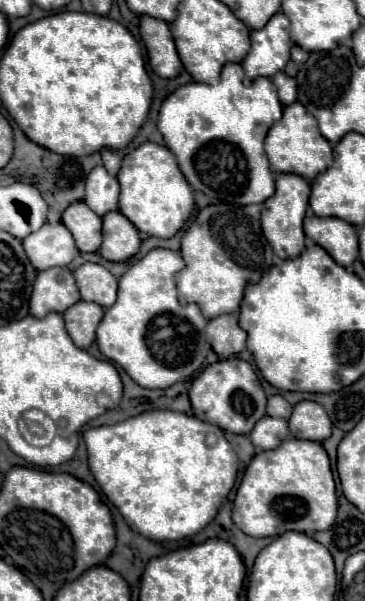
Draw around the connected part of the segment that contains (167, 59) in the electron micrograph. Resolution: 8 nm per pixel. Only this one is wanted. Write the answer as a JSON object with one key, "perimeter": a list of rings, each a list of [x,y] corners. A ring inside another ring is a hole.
{"perimeter":[[[142,17],[140,19],[140,37],[148,51],[148,65],[156,75],[160,75],[164,79],[172,79],[176,75],[180,75],[182,61],[176,53],[174,39],[170,35],[166,21],[160,21],[154,17]]]}

